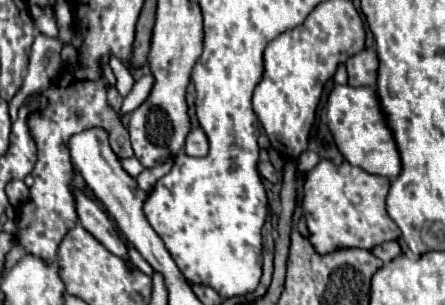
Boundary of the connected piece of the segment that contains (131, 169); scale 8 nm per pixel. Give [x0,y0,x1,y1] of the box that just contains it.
[121,156,143,178]

